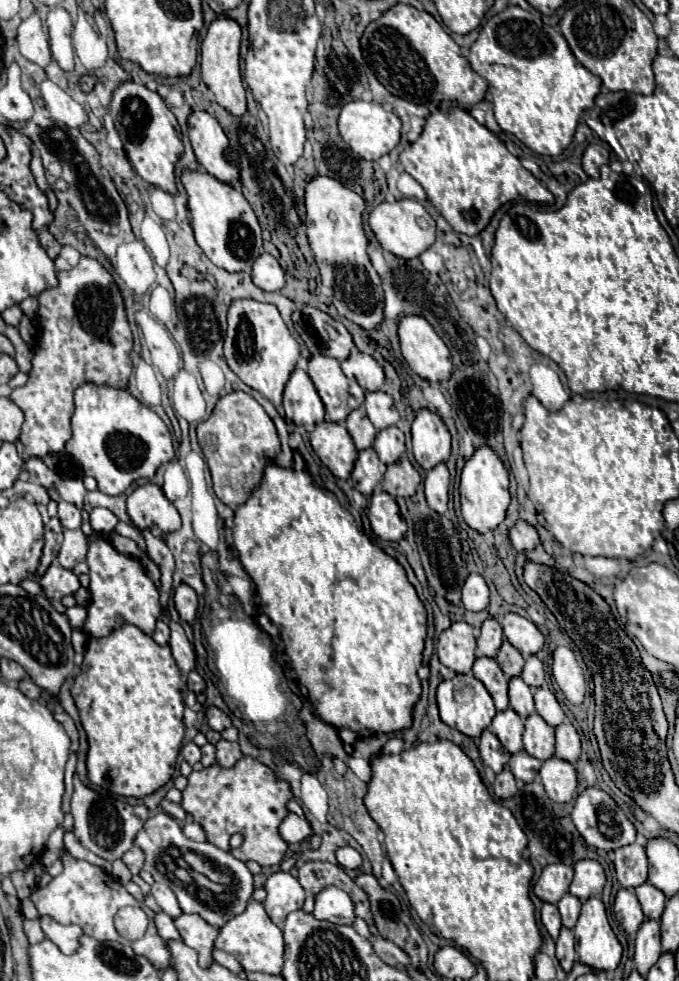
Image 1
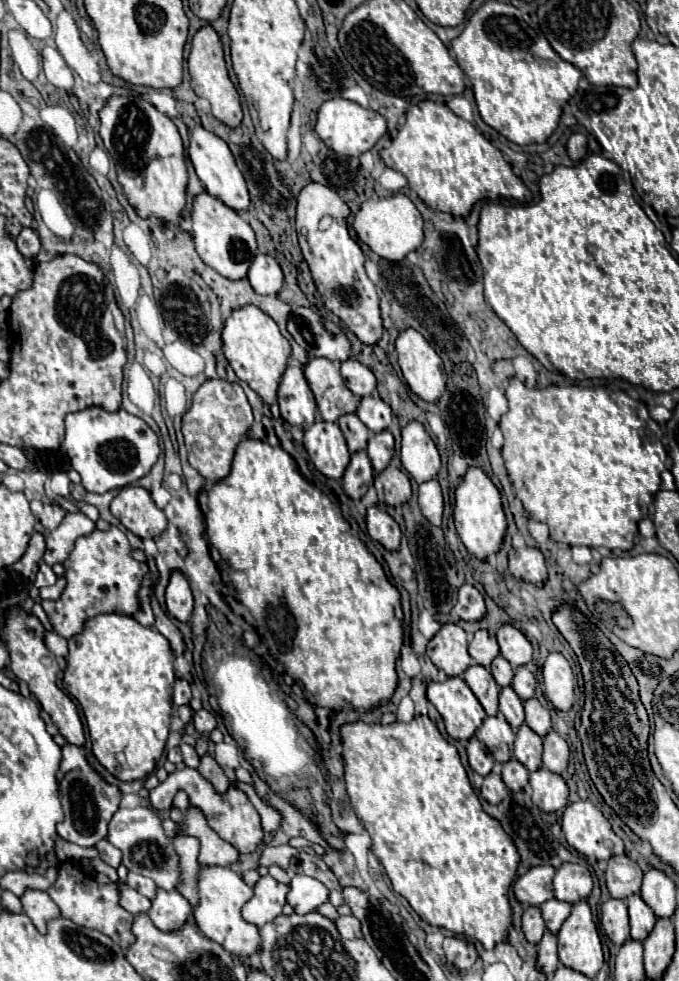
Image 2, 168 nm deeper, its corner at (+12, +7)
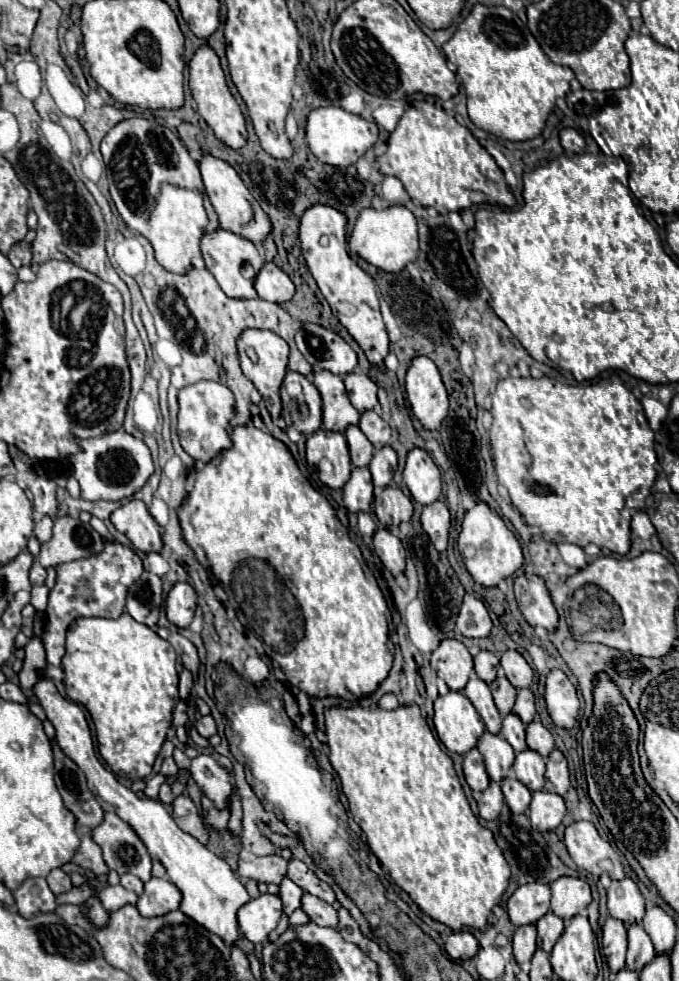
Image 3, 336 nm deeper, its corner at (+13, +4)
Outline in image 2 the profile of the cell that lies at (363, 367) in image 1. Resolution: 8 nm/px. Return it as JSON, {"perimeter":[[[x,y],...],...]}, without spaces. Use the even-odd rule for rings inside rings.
{"perimeter":[[[348,358],[340,364],[340,372],[346,380],[346,386],[356,394],[356,396],[368,396],[376,388],[376,378],[374,374],[360,364],[356,358]]]}

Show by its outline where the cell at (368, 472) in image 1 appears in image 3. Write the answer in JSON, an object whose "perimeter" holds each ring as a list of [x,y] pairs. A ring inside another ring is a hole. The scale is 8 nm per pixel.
{"perimeter":[[[353,467],[351,479],[343,487],[343,505],[351,513],[369,513],[373,501],[373,481],[367,467]]]}

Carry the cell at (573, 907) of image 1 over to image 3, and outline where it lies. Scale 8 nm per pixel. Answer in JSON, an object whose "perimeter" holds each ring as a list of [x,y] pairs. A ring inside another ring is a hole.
{"perimeter":[[[549,911],[543,919],[537,921],[535,927],[537,927],[537,947],[543,949],[545,953],[551,953],[555,941],[561,937],[561,933],[565,929],[563,921]]]}

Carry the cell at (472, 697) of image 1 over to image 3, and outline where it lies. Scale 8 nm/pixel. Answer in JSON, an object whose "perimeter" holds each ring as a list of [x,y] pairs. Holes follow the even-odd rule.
{"perimeter":[[[449,691],[435,699],[433,725],[447,751],[459,755],[477,747],[479,737],[485,733],[479,713],[461,691]]]}

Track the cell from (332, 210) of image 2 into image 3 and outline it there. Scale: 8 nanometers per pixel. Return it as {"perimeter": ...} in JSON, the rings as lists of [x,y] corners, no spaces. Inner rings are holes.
{"perimeter":[[[313,205],[305,211],[301,219],[301,253],[307,261],[307,267],[317,281],[323,297],[327,299],[333,315],[349,331],[349,335],[359,343],[373,367],[381,367],[383,359],[389,353],[389,335],[379,311],[379,297],[375,281],[349,257],[347,251],[347,231],[345,215],[327,205]]]}

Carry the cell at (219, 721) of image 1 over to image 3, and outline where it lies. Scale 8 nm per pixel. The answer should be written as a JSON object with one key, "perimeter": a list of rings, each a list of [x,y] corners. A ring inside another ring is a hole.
{"perimeter":[[[211,715],[201,717],[195,725],[197,725],[199,735],[201,735],[201,737],[205,737],[205,739],[209,739],[211,735],[215,735],[215,733],[217,733],[217,725],[215,725],[215,721],[213,721],[213,717],[211,717]]]}

